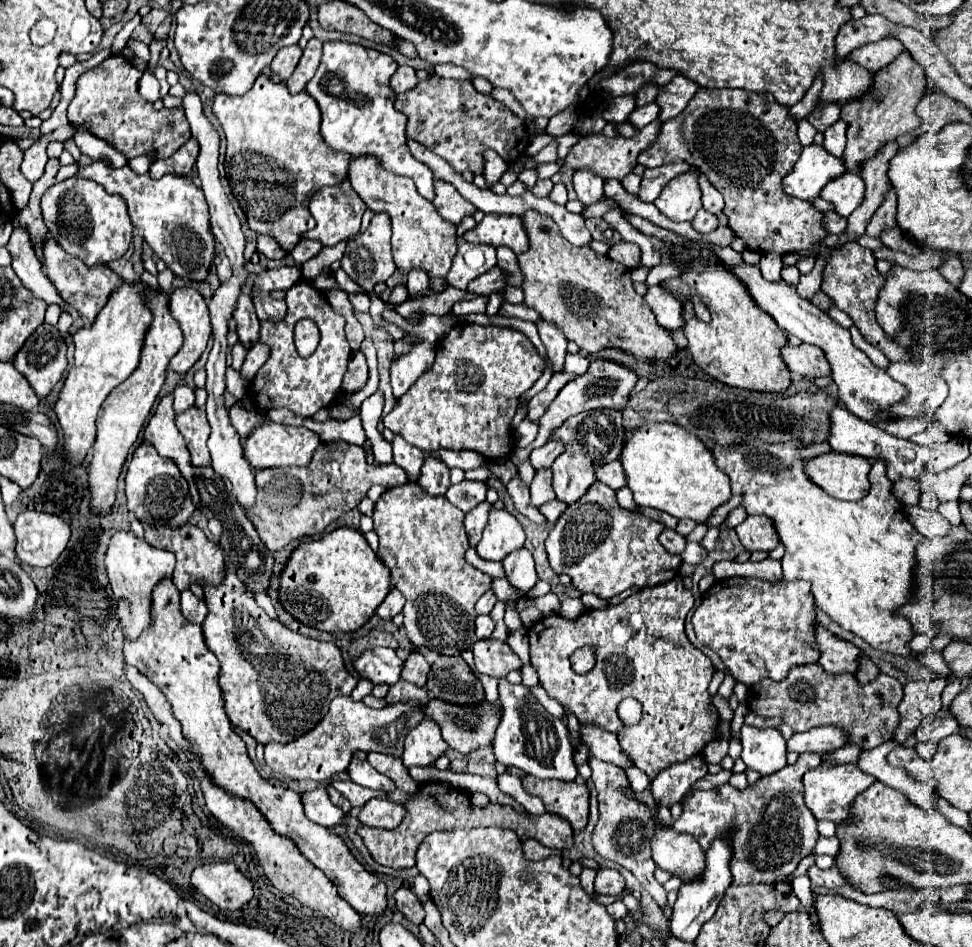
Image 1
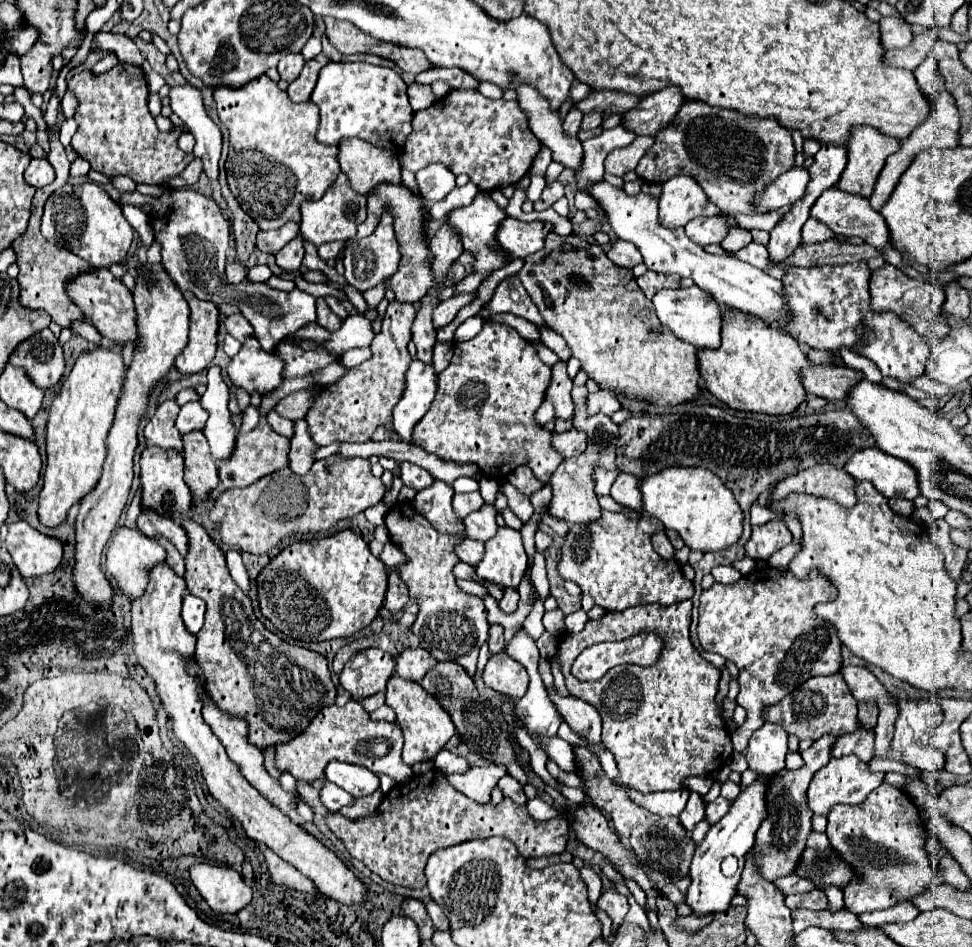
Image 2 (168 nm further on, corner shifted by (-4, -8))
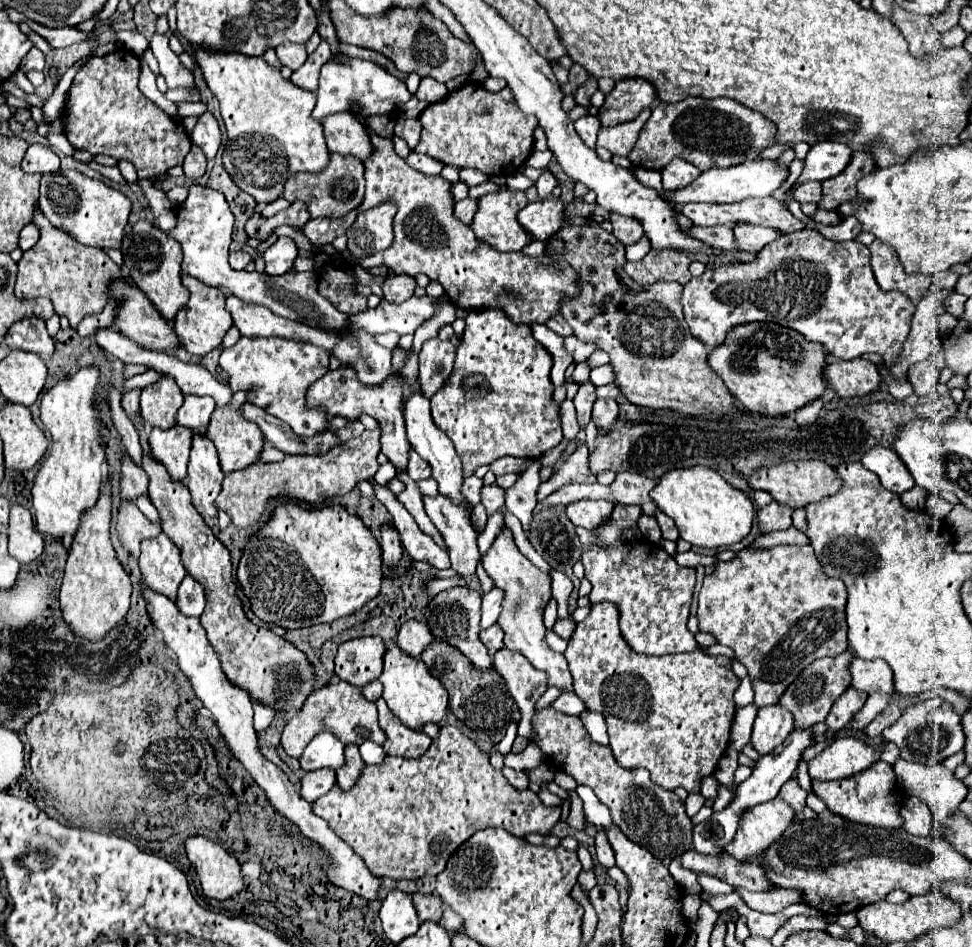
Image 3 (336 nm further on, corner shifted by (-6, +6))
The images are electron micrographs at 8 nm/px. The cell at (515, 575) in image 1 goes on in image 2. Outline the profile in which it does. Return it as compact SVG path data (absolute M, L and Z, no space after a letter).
M507 588L505 594L503 594L503 598L499 600L499 608L503 612L515 612L517 604L519 604L519 592L513 590L513 588Z

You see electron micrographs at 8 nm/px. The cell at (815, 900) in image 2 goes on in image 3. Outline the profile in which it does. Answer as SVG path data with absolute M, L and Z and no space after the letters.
M777 888L771 892L749 892L739 890L745 904L757 912L781 912L783 908L803 900L803 892L797 888Z

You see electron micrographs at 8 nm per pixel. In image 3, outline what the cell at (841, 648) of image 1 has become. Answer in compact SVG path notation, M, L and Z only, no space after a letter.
M855 658L851 662L849 670L851 670L851 676L853 676L851 686L855 690L867 692L867 694L873 694L873 692L891 694L895 690L893 672L881 660L861 660L861 658Z

